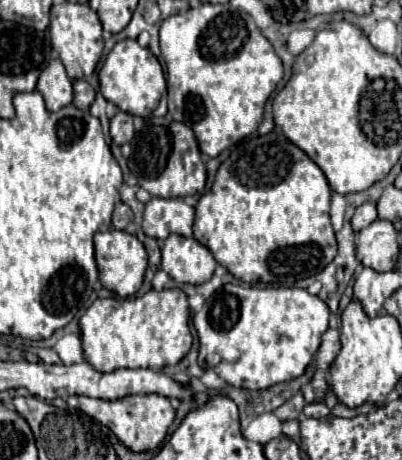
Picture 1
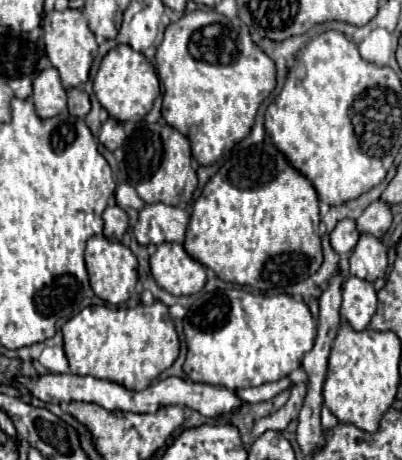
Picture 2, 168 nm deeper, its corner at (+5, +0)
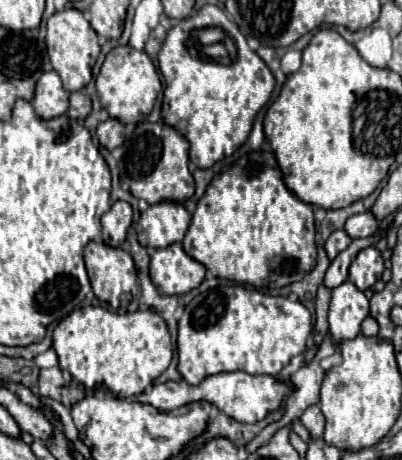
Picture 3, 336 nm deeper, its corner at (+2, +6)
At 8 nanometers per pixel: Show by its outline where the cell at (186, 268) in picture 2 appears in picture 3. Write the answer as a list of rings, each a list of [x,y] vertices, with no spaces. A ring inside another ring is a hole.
[[[179,242],[167,248],[157,248],[151,256],[151,280],[165,294],[185,294],[205,278],[205,266],[185,254]]]

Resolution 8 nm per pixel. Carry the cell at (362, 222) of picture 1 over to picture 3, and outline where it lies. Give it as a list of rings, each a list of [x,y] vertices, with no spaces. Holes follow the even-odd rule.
[[[335,230],[327,242],[325,242],[325,250],[327,250],[327,256],[333,260],[341,250],[345,250],[349,244],[353,242],[353,238],[345,232],[345,230]]]

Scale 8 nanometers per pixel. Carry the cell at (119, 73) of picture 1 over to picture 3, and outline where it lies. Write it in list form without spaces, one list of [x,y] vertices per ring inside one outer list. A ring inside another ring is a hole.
[[[117,46],[113,48],[97,76],[97,94],[101,100],[101,106],[109,112],[111,118],[117,118],[123,124],[129,122],[141,122],[149,116],[153,110],[157,94],[163,90],[161,78],[157,74],[155,64],[147,56],[147,52],[139,52],[131,46]]]

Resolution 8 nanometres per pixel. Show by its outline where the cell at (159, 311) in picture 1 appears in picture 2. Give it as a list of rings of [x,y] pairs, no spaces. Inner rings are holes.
[[[154,302],[136,308],[88,306],[62,326],[64,352],[72,374],[92,374],[110,382],[120,382],[128,390],[144,390],[160,372],[172,366],[180,352],[180,340],[168,316],[168,306]]]

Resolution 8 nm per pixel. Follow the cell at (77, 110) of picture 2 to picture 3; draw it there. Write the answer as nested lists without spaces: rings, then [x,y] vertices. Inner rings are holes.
[[[71,92],[69,96],[69,116],[83,120],[91,112],[91,100],[83,92]]]

